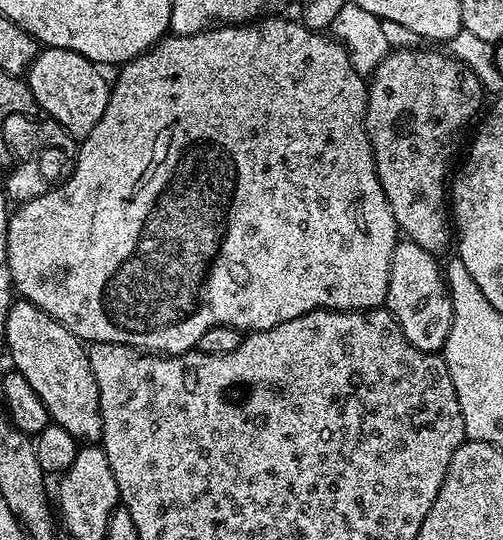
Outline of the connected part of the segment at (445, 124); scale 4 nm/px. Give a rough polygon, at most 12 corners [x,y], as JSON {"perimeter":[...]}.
{"perimeter":[[396,47],[367,82],[397,230],[444,255],[446,182],[481,112],[478,75]]}

